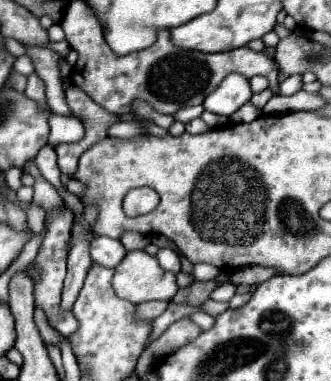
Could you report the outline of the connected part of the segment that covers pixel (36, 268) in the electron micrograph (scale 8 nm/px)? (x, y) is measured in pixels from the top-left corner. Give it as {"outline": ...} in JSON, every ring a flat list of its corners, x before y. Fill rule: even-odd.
{"outline":[[70,211,56,213,50,219,46,235,44,235,44,241,42,241,42,245,38,249,38,255,26,267,26,275,30,275,32,281,34,281,34,307,42,309,46,313,48,325,52,329,56,329,58,333,62,333,64,337,70,337,78,329,78,321,72,315,72,311,64,311,60,307,60,295,62,295,62,285,64,285,64,277,66,277,66,257,68,257,68,241,70,241,72,219,74,219,74,215]]}

